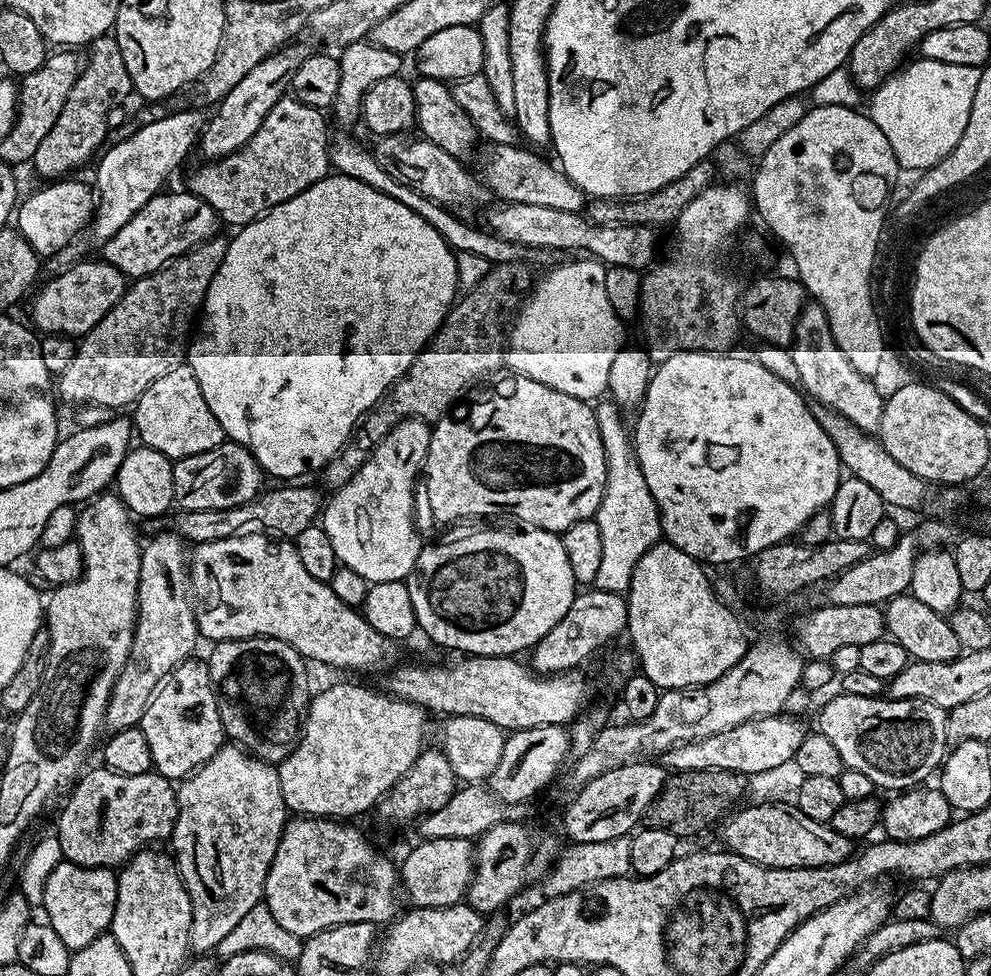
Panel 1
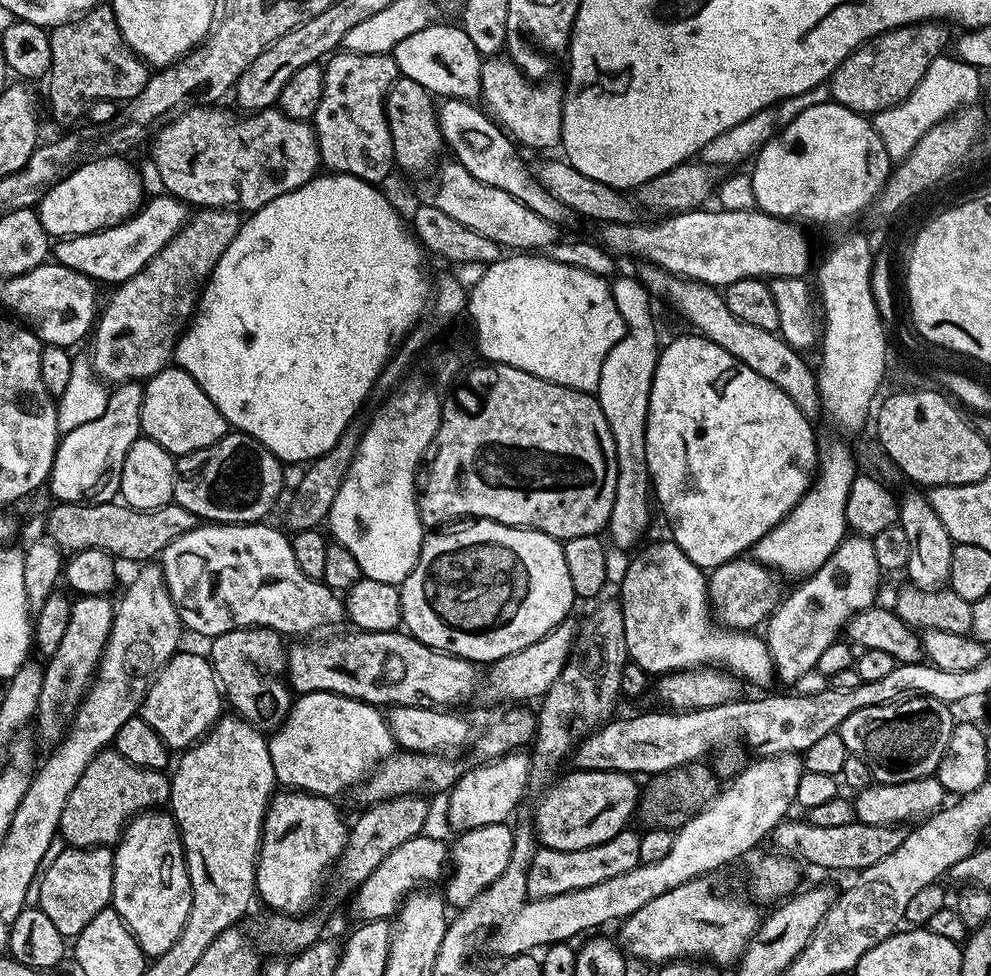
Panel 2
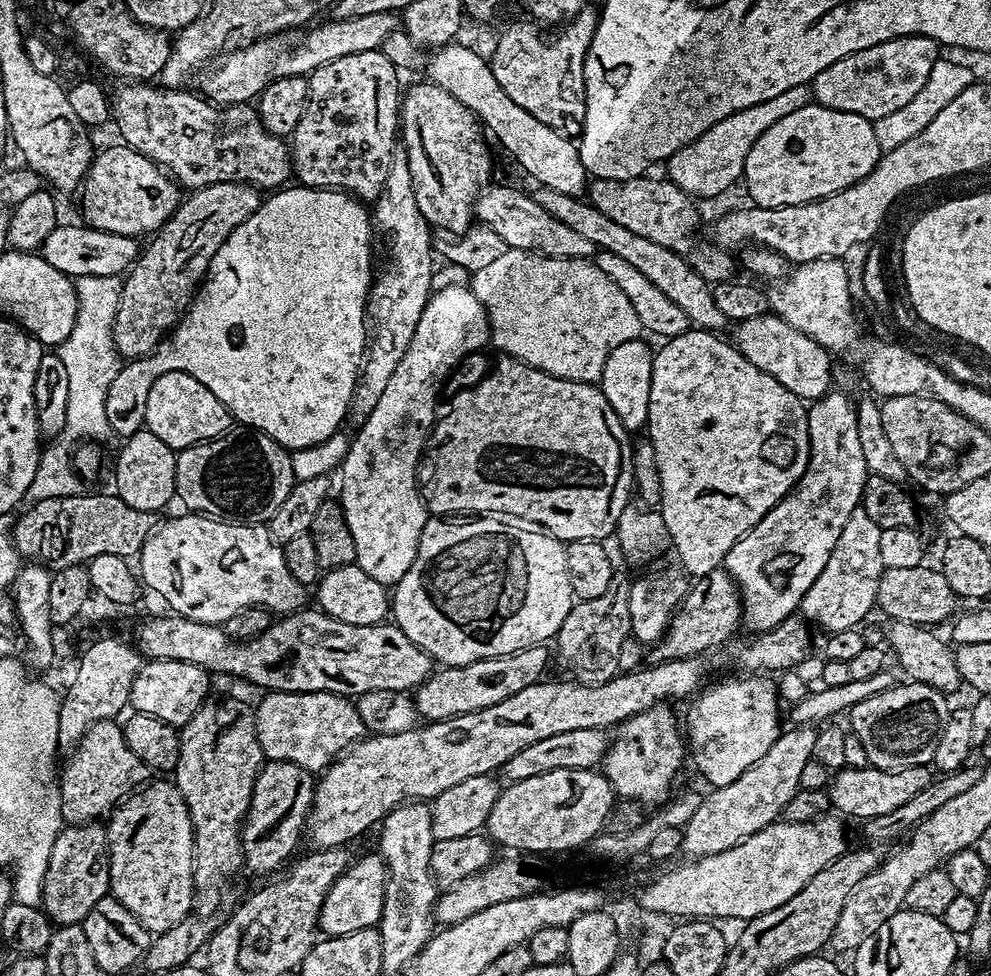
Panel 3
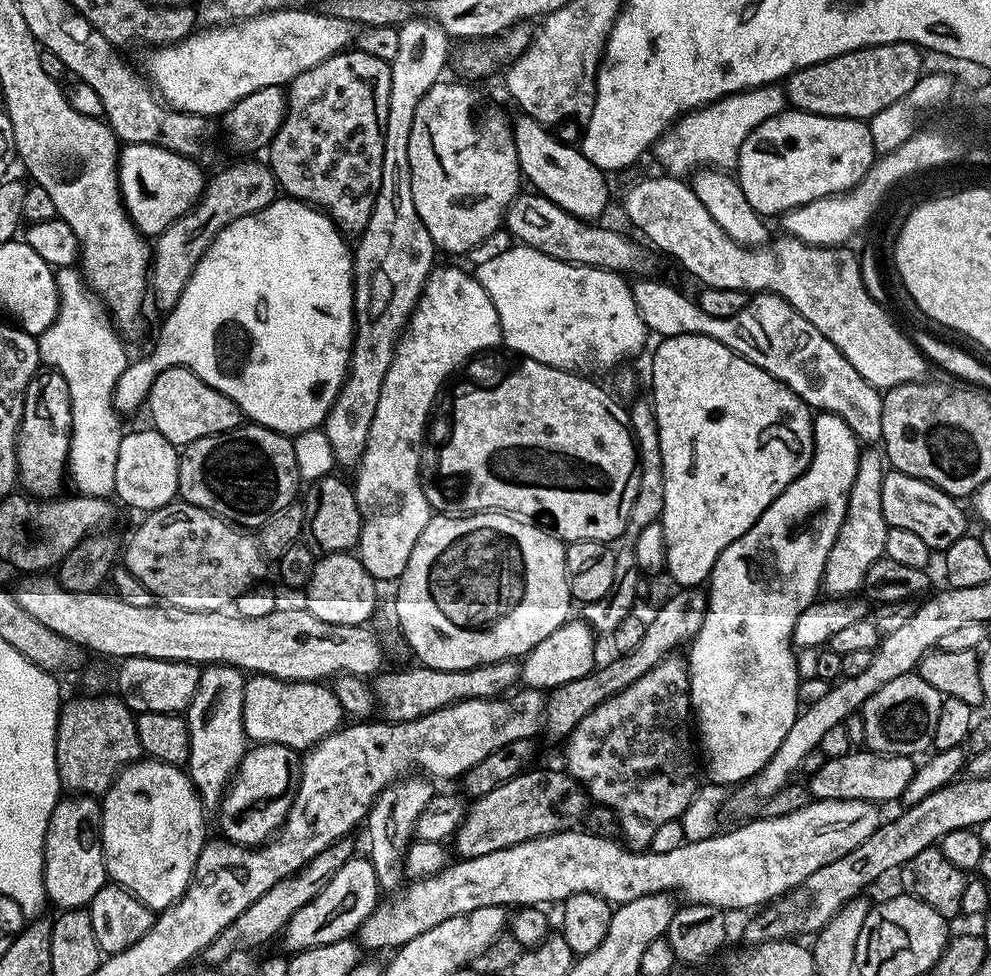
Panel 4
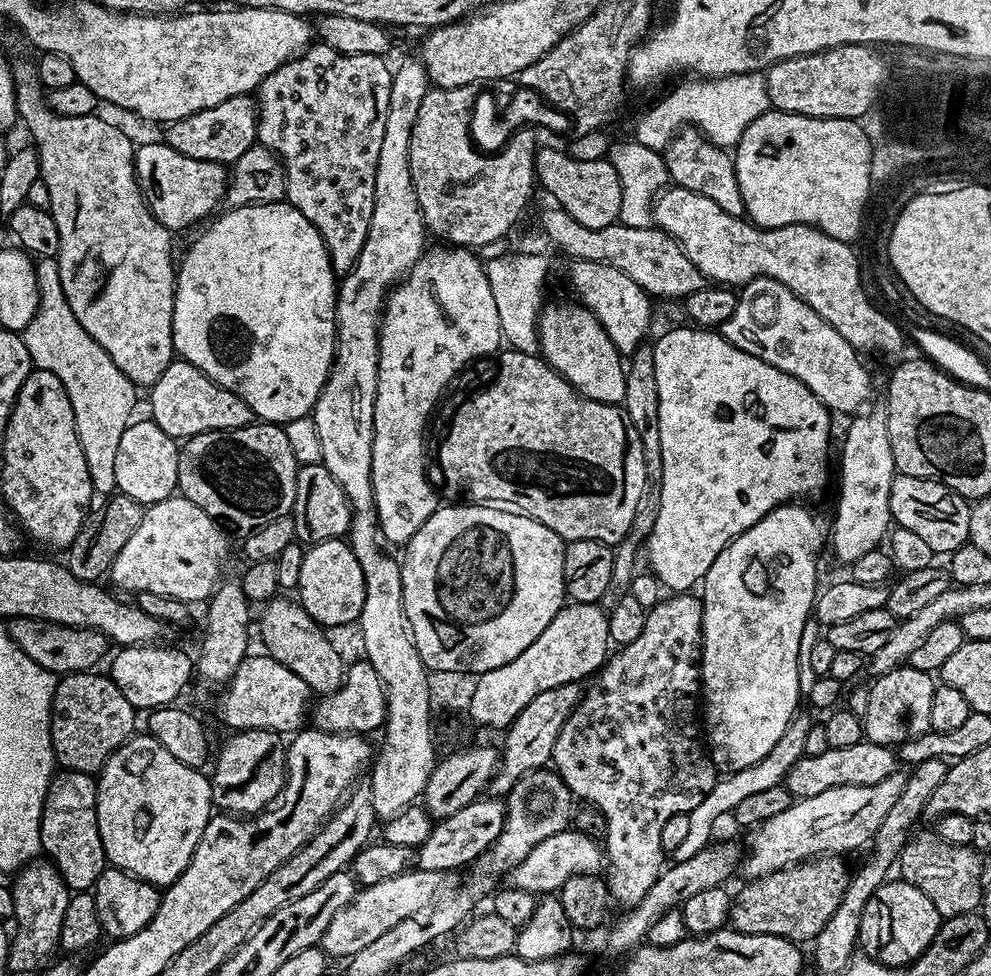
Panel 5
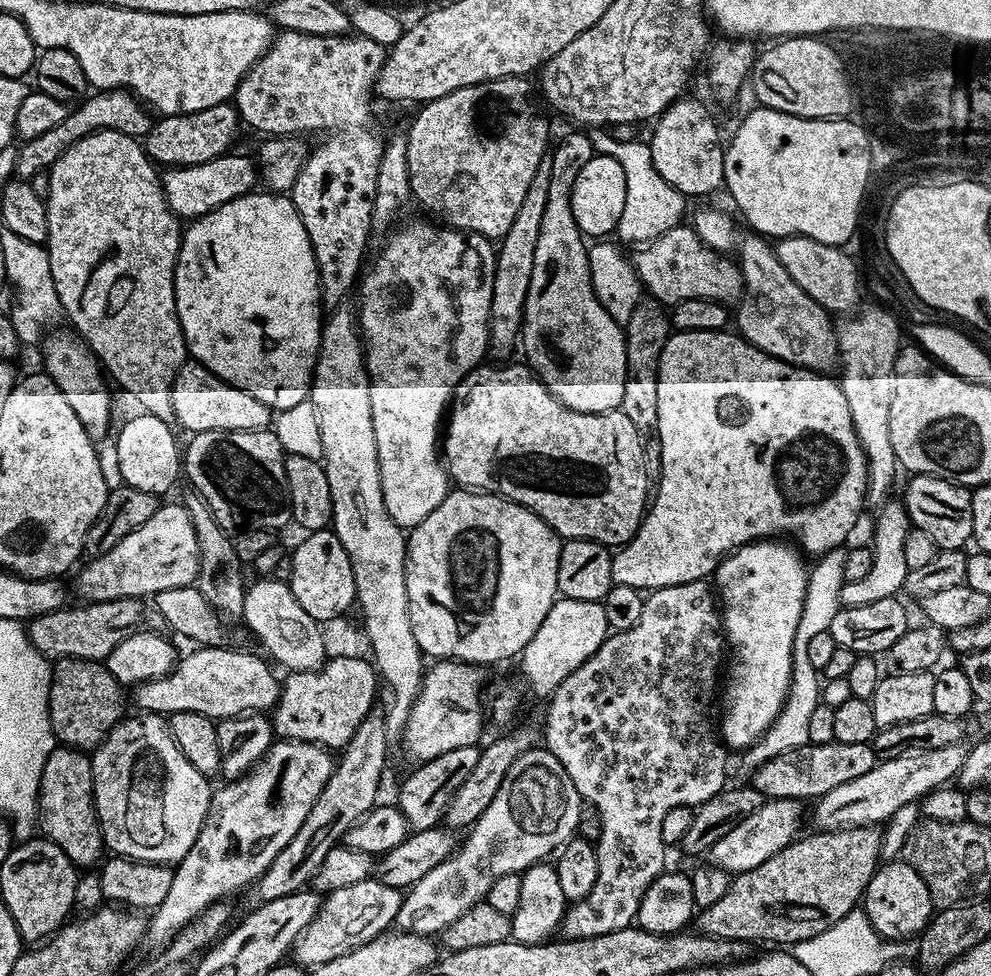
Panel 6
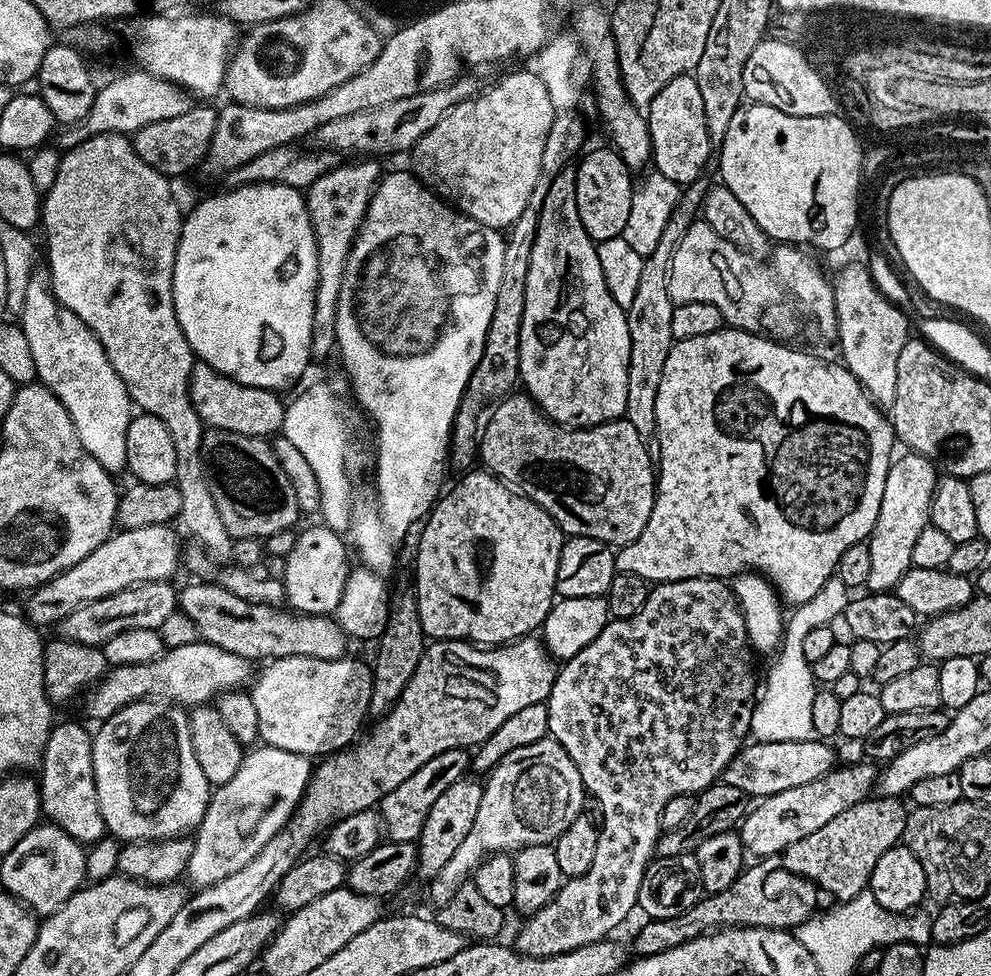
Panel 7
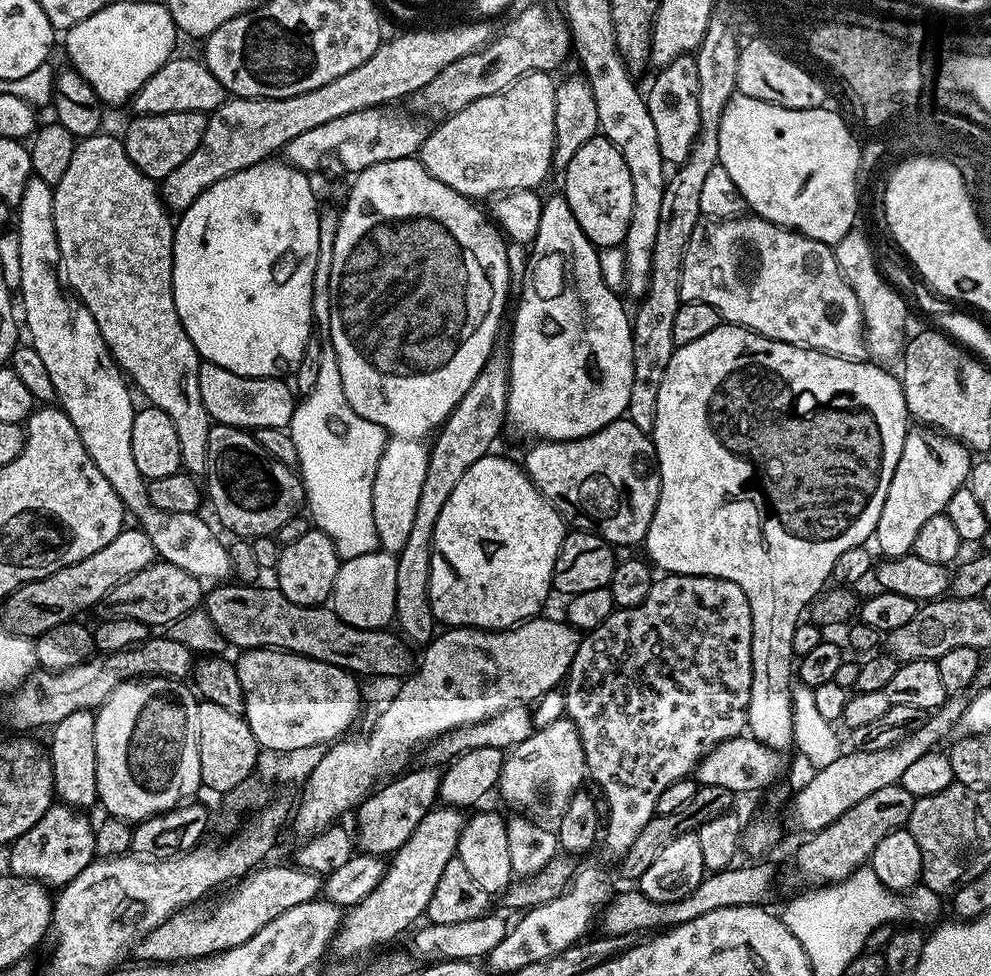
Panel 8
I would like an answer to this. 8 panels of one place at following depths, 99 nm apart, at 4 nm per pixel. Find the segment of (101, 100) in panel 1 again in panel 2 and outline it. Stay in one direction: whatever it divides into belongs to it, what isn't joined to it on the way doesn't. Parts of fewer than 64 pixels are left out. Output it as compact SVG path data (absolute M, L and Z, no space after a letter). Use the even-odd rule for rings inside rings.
M111 7L92 8L75 22L51 29L52 68L46 77L48 104L56 120L85 115L93 100L133 100L146 86L150 75L145 64L122 38Z

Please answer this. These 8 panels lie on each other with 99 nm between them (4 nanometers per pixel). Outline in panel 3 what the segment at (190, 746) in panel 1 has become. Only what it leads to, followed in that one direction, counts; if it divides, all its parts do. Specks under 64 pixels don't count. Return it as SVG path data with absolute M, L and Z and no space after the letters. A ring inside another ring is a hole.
M148 660L141 663L134 686L130 686L128 703L132 712L150 714L154 718L162 718L162 722L167 724L182 726L190 722L190 718L194 718L196 711L209 699L208 680L209 673L190 662Z

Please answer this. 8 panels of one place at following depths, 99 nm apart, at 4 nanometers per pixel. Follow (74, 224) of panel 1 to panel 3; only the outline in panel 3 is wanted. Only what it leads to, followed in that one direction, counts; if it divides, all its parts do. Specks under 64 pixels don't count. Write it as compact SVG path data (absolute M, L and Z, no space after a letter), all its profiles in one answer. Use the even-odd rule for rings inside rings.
M123 142L115 143L101 152L99 149L88 167L82 185L84 197L80 200L84 207L83 223L89 228L133 238L155 234L175 214L182 189L164 169L146 158L146 154L138 154L138 150Z

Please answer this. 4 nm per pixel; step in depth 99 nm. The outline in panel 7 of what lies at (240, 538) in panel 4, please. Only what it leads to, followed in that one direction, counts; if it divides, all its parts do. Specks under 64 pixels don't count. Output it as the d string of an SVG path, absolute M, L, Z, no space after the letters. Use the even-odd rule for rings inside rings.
M159 524L125 528L109 536L106 542L102 542L102 546L98 546L98 550L86 554L82 562L70 566L65 572L60 572L27 593L28 623L44 630L47 624L59 625L60 620L66 618L66 614L74 614L78 606L106 598L110 594L118 594L118 590L126 590L142 582L171 581L176 567L179 569L182 564L182 544L176 541L172 530L167 524Z

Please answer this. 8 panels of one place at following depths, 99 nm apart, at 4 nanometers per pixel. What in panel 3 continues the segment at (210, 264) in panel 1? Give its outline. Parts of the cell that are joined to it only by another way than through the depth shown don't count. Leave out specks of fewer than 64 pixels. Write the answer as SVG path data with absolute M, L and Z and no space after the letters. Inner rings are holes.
M216 182L214 186L197 188L185 195L176 208L175 214L143 245L136 257L136 263L123 277L122 298L118 302L118 314L114 318L114 342L125 361L137 360L139 356L148 356L160 345L160 341L179 324L188 307L196 298L197 291L207 273L214 254L222 247L222 242L258 210L262 203L261 189L242 182Z

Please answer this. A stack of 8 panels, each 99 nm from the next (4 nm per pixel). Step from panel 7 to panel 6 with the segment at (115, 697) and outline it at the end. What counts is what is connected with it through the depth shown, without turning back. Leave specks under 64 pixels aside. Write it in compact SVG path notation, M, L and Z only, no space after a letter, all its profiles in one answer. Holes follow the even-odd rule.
M197 647L197 652L181 655L168 675L135 685L131 692L133 702L140 707L137 709L144 714L193 712L219 722L229 716L264 714L275 708L282 684L272 673L273 665L263 655L228 647Z

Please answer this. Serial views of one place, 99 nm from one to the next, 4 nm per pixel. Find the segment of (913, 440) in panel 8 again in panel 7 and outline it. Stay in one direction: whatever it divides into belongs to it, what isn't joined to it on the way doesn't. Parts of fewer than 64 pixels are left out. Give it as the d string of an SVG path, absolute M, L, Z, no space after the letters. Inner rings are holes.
M909 451L908 456L897 455L886 474L886 486L882 490L882 502L878 506L878 518L866 543L870 550L870 578L868 592L887 592L912 567L914 541L924 528L929 527L932 515L932 495L936 493L938 468L925 456Z

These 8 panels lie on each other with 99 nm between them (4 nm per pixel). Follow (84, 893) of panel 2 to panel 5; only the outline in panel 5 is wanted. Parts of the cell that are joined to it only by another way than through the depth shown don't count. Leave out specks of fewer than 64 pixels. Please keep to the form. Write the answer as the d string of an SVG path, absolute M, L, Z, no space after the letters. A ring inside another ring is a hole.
M60 770L48 783L48 793L44 799L44 809L40 819L40 847L43 855L51 860L60 872L60 877L72 892L86 892L95 885L106 867L106 857L102 846L102 834L98 834L98 814L96 813L97 777L91 772L69 772Z

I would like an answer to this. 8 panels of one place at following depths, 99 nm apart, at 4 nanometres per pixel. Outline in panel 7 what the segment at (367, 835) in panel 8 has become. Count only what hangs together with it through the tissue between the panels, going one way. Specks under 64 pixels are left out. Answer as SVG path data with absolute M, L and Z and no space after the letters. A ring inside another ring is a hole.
M465 749L446 750L430 758L426 766L418 766L418 770L414 770L414 774L410 774L410 778L406 778L402 786L394 786L394 790L390 790L390 794L386 794L378 805L382 828L387 839L398 844L419 841L420 831L426 822L426 814L430 814L430 806L438 802L438 797L442 795L442 790L446 790L446 786L450 786L455 780L465 779L469 768L470 756Z

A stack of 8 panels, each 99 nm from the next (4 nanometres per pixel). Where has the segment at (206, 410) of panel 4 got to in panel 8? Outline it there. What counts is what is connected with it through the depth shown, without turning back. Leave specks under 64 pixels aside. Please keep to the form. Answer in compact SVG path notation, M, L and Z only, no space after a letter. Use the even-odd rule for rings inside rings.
M207 362L201 363L198 370L198 390L202 394L202 406L206 406L209 420L245 430L287 429L298 403L297 393L287 379L275 376L243 376Z

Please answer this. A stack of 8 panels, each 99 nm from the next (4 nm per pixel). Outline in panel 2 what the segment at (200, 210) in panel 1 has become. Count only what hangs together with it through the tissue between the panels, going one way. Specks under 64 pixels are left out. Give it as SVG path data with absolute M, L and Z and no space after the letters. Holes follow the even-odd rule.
M167 194L159 195L153 200L151 197L140 211L135 212L132 217L118 226L110 226L94 234L65 236L57 239L54 244L55 263L66 266L78 274L86 274L101 285L119 286L134 278L134 274L138 274L138 270L145 268L150 258L160 253L166 246L166 242L170 242L174 234L182 230L190 215L189 209L182 201Z

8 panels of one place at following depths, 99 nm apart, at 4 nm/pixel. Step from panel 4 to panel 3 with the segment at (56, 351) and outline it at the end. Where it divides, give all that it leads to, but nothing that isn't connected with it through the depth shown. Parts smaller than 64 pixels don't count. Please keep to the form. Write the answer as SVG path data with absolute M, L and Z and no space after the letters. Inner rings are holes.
M78 276L74 283L78 298L76 325L74 330L70 330L70 338L58 345L58 355L62 358L62 366L66 366L66 378L70 381L66 426L51 443L53 445L47 445L41 451L38 469L23 498L23 503L28 506L48 498L79 495L83 491L83 479L72 467L72 455L76 448L74 440L103 442L112 434L109 419L106 418L106 390L110 390L110 382L114 382L114 374L118 374L122 363L112 331L124 282L120 276Z

